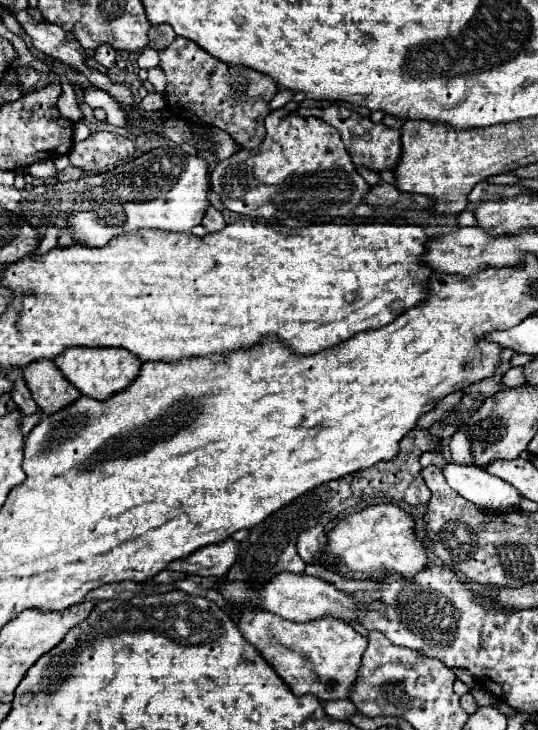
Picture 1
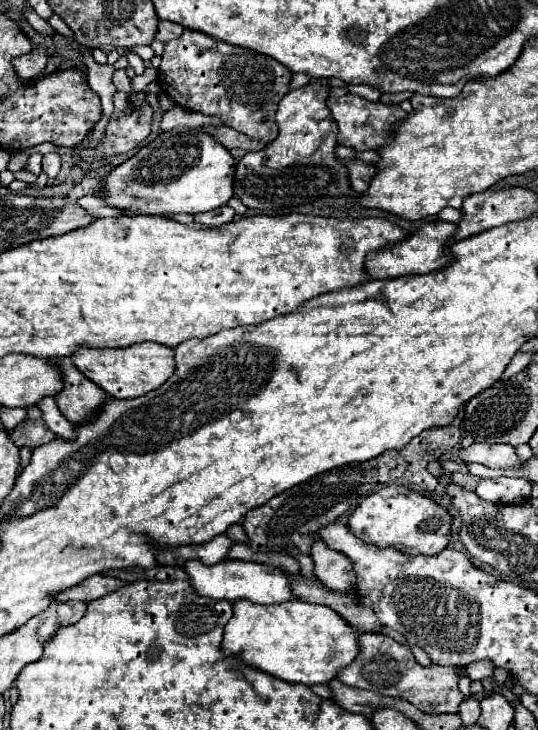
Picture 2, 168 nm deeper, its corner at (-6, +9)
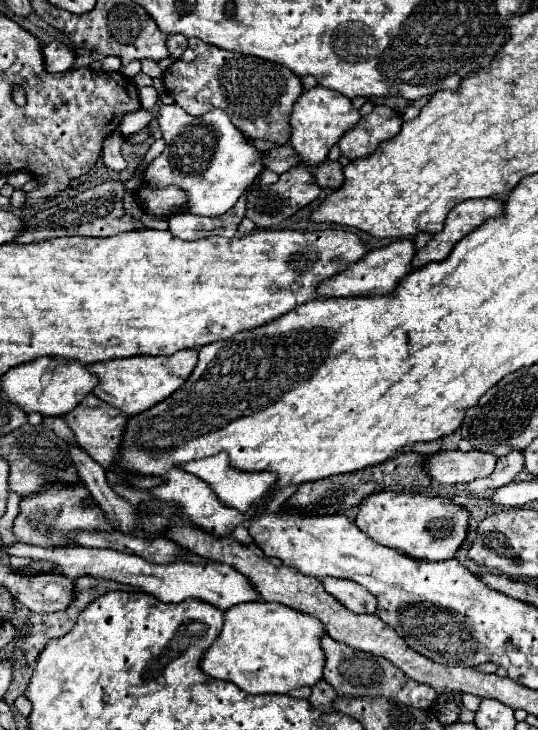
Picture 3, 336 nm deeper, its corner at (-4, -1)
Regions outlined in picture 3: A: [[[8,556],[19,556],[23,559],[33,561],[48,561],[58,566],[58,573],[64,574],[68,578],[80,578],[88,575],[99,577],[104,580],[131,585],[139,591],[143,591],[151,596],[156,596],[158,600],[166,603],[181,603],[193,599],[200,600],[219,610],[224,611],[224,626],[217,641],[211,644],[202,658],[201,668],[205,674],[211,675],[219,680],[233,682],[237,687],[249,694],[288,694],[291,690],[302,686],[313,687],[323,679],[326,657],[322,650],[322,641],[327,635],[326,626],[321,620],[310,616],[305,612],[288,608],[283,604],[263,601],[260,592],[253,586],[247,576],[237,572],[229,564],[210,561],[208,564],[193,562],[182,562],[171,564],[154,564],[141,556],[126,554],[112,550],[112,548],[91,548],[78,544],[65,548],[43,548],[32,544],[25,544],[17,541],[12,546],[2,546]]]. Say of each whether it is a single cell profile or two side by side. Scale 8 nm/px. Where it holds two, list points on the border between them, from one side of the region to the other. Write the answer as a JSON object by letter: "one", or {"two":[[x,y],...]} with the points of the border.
{"A":{"two":[[261,599],[235,603],[224,611]]}}

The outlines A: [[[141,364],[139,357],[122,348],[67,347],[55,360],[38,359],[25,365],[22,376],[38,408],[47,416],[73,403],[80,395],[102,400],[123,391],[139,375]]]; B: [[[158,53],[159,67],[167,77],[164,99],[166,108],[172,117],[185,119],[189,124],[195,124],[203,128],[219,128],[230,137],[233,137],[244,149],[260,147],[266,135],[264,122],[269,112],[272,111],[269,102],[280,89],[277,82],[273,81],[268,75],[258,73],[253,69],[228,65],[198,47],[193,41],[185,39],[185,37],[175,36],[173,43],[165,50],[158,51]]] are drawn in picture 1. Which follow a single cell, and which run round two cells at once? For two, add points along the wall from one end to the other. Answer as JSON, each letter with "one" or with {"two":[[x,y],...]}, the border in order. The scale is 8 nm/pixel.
{"A":{"two":[[54,360],[54,365],[64,378],[81,394]]},"B":"one"}

